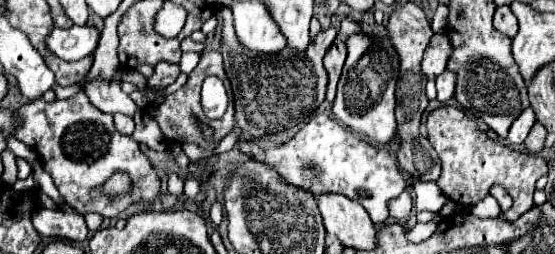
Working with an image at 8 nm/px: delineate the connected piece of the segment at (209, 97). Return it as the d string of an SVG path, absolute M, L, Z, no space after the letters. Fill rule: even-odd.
M209 76L203 82L201 90L201 108L209 120L223 116L223 104L227 104L227 92L223 82L217 76Z

